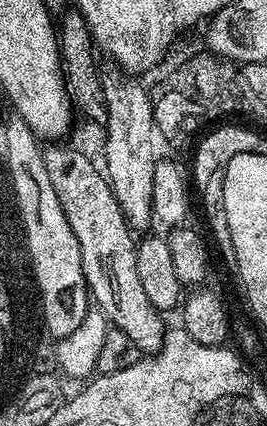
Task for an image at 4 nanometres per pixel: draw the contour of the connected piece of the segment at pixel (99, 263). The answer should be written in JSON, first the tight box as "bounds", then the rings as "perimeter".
{"bounds":[44,143,167,355],"perimeter":[[[51,143],[44,148],[45,171],[49,171],[49,183],[53,183],[53,191],[57,191],[57,199],[61,199],[61,211],[65,211],[65,219],[69,219],[69,227],[73,227],[73,235],[77,235],[77,247],[81,247],[81,267],[87,280],[89,297],[97,304],[98,312],[107,318],[114,328],[125,331],[133,343],[147,355],[158,353],[167,334],[164,314],[149,303],[145,291],[141,287],[141,279],[137,275],[137,255],[135,254],[136,238],[131,238],[133,229],[128,224],[121,207],[114,198],[110,183],[104,176],[104,170],[94,165],[79,149],[70,149],[67,143]]]}

